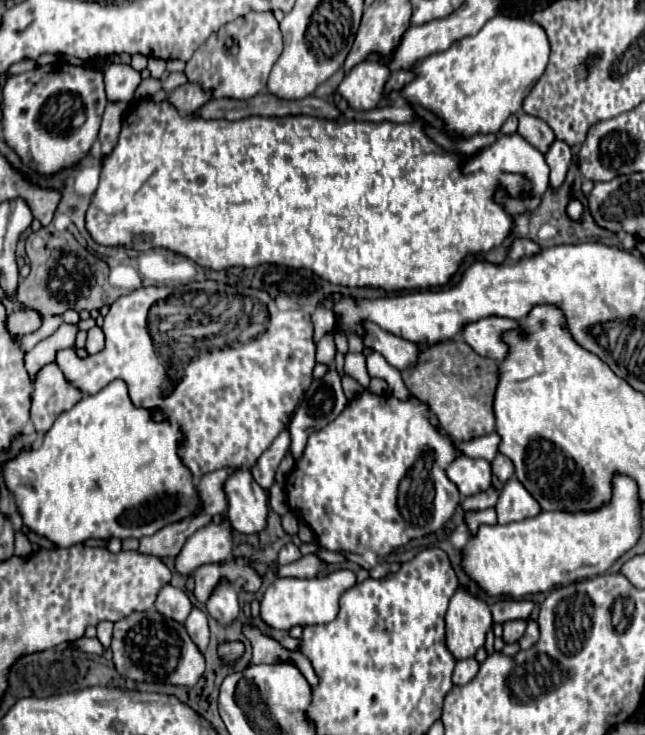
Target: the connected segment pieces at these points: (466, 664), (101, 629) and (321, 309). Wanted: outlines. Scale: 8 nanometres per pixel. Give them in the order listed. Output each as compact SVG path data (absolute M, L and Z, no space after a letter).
M466 658L466 660L458 660L456 662L456 668L454 668L454 674L452 674L452 682L454 684L466 684L470 682L470 678L474 678L474 674L478 672L478 662L474 658Z
M100 622L98 626L96 626L96 630L98 630L98 640L102 642L102 646L110 646L110 640L112 640L112 630L114 630L114 626L110 624L110 622Z
M318 306L316 310L314 310L314 314L312 314L312 324L314 324L314 342L317 344L320 341L320 338L324 336L324 334L328 334L332 328L334 328L334 324L338 324L340 322L340 316L332 310L332 306Z

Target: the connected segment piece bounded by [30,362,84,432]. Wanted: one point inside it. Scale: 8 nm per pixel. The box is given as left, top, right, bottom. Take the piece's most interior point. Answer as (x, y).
(53, 394)

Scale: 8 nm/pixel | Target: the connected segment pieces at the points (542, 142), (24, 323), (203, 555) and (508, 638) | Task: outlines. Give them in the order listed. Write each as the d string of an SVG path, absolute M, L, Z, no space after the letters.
M526 112L518 114L518 134L542 152L548 150L550 142L554 142L554 132L550 130L550 126Z
M22 310L22 312L12 312L8 318L8 330L16 338L26 336L42 326L42 314L38 310Z
M224 516L222 522L218 524L212 522L202 530L194 532L186 540L182 552L178 554L176 570L180 574L190 574L198 566L224 562L232 556L232 546L234 546L234 528L228 516Z
M510 620L504 624L504 642L510 644L510 642L518 642L522 638L526 630L526 620Z

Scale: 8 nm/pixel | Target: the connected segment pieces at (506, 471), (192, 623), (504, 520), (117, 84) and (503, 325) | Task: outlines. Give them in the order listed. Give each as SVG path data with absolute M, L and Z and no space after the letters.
M496 454L496 458L492 460L492 472L494 472L494 476L498 476L498 480L504 484L504 482L514 474L514 464L512 464L510 458L506 458L504 454Z
M194 606L192 612L190 612L190 616L186 618L184 626L186 626L190 638L196 642L196 646L204 652L206 646L208 646L208 636L210 636L208 634L208 616L200 608Z
M514 476L510 478L510 482L504 484L496 504L496 512L498 512L498 524L508 524L514 520L538 516L542 508L534 500L534 496L522 486L522 482L518 482L518 478Z
M110 64L104 72L106 96L110 102L130 102L140 84L140 72L126 64Z
M488 316L478 322L470 322L462 328L462 338L464 342L480 356L492 358L502 362L506 356L506 344L500 340L500 334L506 330L516 328L518 322L502 316Z

